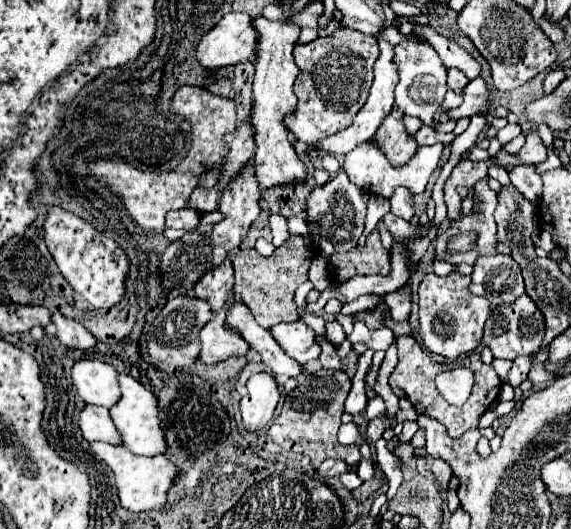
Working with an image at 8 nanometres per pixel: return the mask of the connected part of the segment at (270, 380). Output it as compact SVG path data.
M271 372L253 374L247 380L247 394L241 398L241 414L247 430L259 430L273 420L279 396L281 394Z

